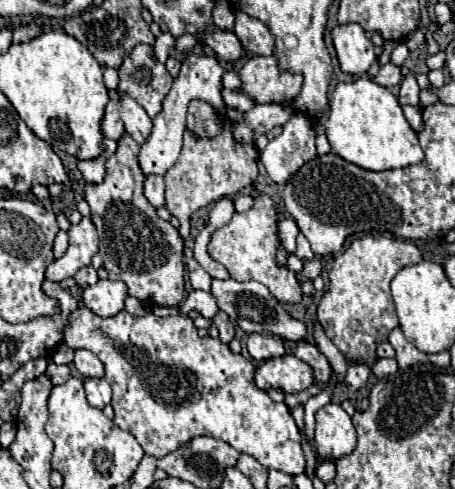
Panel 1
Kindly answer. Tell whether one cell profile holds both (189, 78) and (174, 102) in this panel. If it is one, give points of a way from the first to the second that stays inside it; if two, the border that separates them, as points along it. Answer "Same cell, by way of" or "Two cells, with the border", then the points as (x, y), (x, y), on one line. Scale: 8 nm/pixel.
Same cell, by way of (189, 92)

